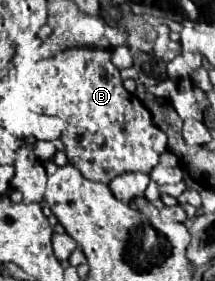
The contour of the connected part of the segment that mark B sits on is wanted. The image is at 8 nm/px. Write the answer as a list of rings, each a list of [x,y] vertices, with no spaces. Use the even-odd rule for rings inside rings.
[[[72,47],[28,69],[24,63],[16,63],[16,67],[20,87],[30,105],[42,115],[56,115],[68,123],[62,135],[68,163],[76,165],[86,179],[110,183],[122,173],[148,173],[158,165],[168,139],[152,123],[148,109],[134,95],[126,93],[120,71],[110,61],[110,51]]]

